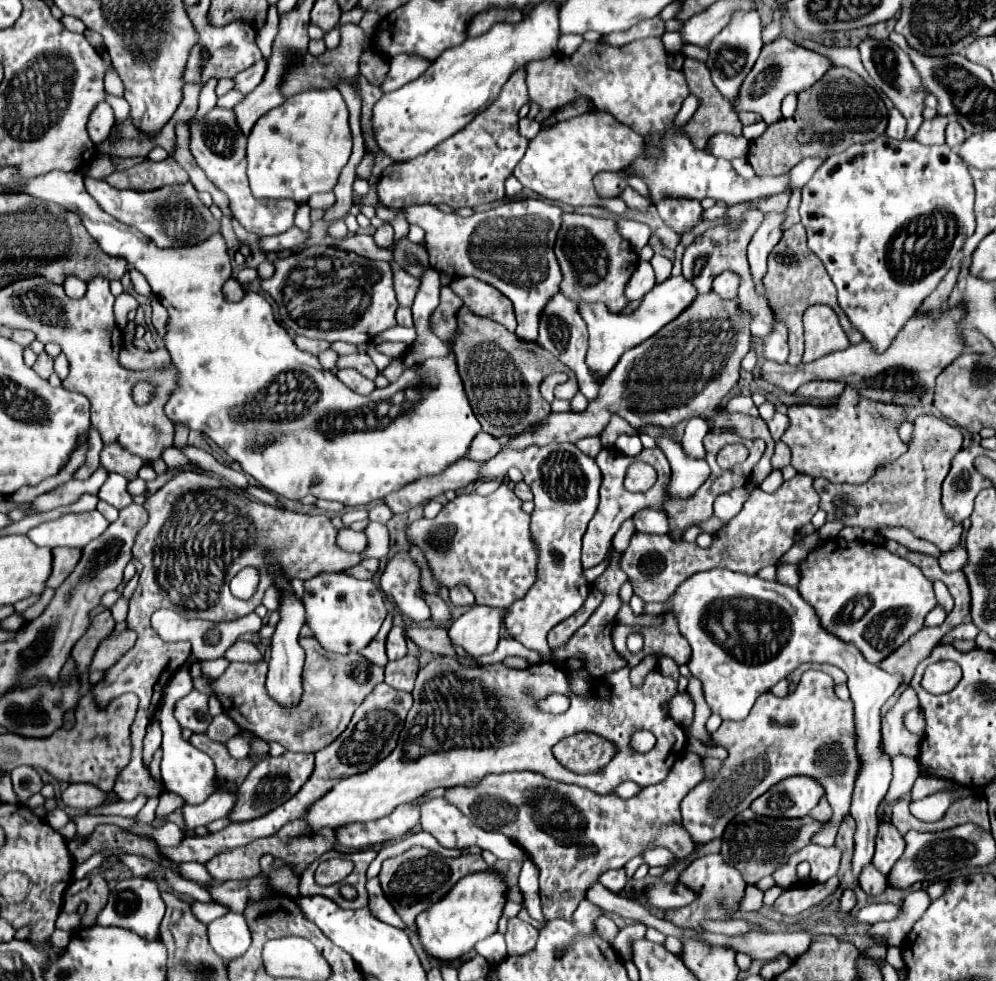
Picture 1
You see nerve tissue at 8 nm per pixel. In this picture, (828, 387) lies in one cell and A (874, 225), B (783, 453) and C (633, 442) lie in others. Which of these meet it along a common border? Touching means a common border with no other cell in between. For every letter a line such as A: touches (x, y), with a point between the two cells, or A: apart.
A: apart
B: apart
C: apart

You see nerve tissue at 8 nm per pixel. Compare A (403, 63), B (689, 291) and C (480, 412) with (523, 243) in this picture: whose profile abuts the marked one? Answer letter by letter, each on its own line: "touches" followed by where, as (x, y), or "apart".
A: apart
B: apart
C: touches (523, 338)

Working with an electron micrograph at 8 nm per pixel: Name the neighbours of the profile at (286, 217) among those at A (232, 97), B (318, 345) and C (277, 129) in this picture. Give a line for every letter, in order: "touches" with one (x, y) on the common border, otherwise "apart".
A: touches (223, 108)
B: apart
C: touches (249, 184)

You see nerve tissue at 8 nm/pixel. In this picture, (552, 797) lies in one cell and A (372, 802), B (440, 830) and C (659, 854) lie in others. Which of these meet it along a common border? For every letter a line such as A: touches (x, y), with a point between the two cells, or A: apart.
A: touches (551, 779)
B: touches (485, 828)
C: touches (662, 847)

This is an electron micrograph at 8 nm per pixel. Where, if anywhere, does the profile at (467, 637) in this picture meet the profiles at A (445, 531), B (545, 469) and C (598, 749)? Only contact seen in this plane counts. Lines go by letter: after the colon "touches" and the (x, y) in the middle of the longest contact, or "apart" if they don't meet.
A: touches (490, 606)
B: touches (502, 618)
C: apart

